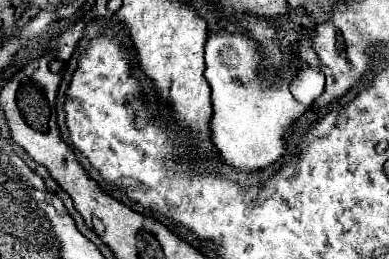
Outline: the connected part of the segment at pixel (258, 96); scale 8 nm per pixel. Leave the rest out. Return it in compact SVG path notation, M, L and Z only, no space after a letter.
M217 34L209 38L205 44L205 62L205 78L213 92L211 140L221 158L243 174L263 170L281 160L287 152L285 138L291 134L299 116L305 114L303 106L293 106L293 100L287 100L287 88L283 84L277 90L273 90L275 86L259 90L257 68L249 68L247 36L243 34Z

